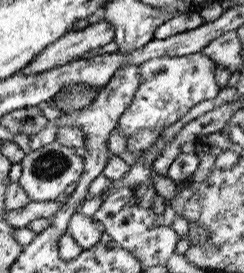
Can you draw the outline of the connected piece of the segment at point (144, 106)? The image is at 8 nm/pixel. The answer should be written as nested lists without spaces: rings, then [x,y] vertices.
[[[202,51],[189,55],[154,57],[138,67],[141,75],[138,91],[117,122],[120,132],[129,137],[149,128],[162,132],[199,102],[219,97],[222,90],[216,84],[214,74],[218,68],[217,62]]]

